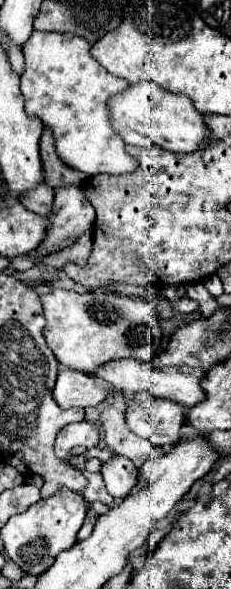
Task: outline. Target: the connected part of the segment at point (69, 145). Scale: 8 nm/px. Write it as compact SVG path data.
M33 30L23 54L25 54L25 68L21 74L21 92L25 96L25 112L31 118L39 118L43 126L51 128L55 138L55 150L57 156L63 156L65 164L71 164L71 168L79 172L93 174L129 174L137 168L137 160L125 152L125 142L121 136L115 134L115 130L109 124L107 114L107 101L109 98L129 86L127 80L115 78L109 74L97 60L89 56L91 44L87 40L79 40L79 36L71 36L69 32L39 32Z

